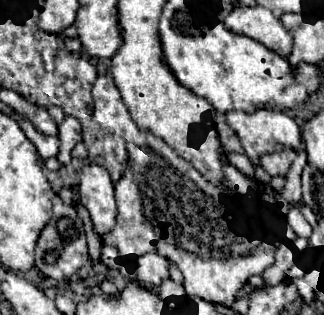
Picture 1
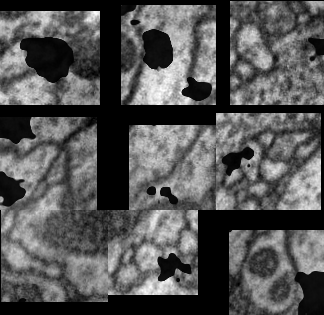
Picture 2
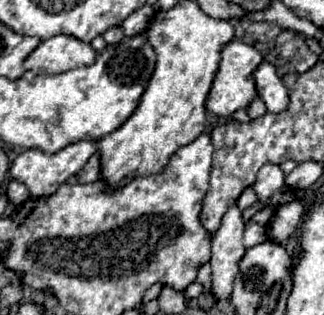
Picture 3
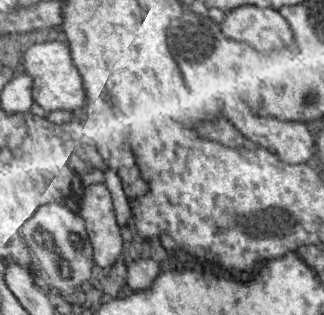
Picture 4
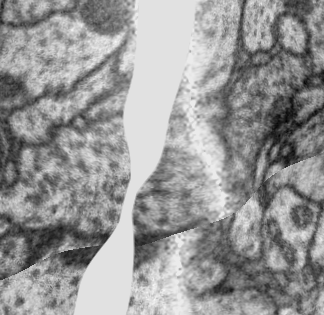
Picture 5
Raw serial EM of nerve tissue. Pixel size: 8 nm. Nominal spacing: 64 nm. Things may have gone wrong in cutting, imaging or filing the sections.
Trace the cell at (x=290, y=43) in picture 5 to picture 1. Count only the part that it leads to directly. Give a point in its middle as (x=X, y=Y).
(x=59, y=13)

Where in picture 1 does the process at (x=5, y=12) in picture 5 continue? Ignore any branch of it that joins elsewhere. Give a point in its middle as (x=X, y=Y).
(x=257, y=23)

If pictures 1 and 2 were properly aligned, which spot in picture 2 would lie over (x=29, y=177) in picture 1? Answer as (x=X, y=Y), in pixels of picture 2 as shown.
(x=289, y=203)

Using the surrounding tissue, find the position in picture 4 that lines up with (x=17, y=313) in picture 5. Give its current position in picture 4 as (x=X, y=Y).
(x=305, y=312)

